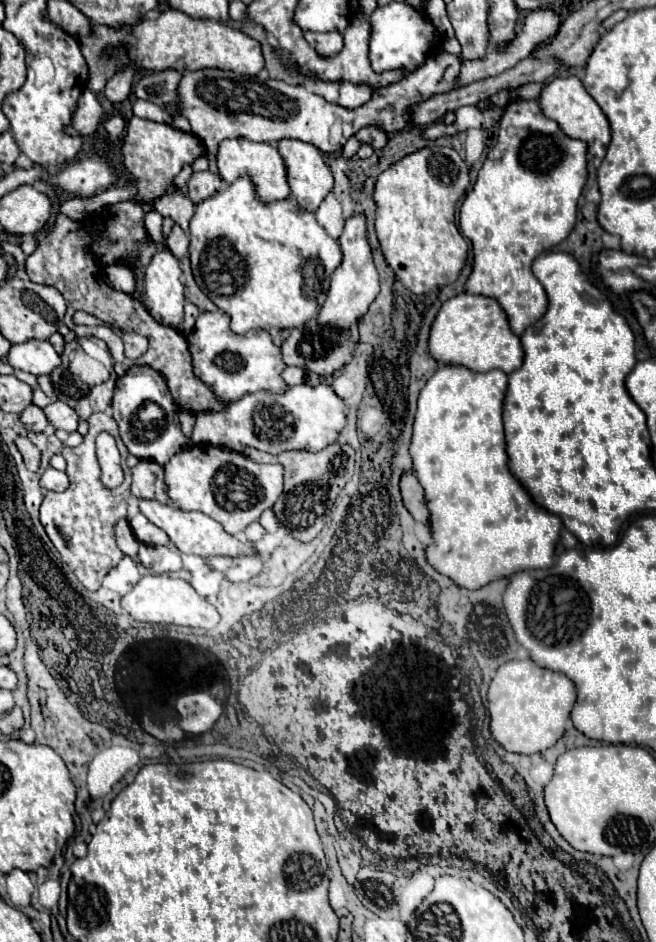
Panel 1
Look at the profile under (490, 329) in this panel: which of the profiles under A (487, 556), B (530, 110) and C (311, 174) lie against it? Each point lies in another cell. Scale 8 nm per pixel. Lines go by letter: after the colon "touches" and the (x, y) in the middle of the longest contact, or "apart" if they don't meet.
A: touches (476, 371)
B: touches (500, 306)
C: apart

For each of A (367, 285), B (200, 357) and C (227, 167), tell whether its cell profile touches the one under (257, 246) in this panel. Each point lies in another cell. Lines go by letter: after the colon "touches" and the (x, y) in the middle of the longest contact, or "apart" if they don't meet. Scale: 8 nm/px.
A: touches (331, 273)
B: touches (233, 330)
C: touches (255, 189)

